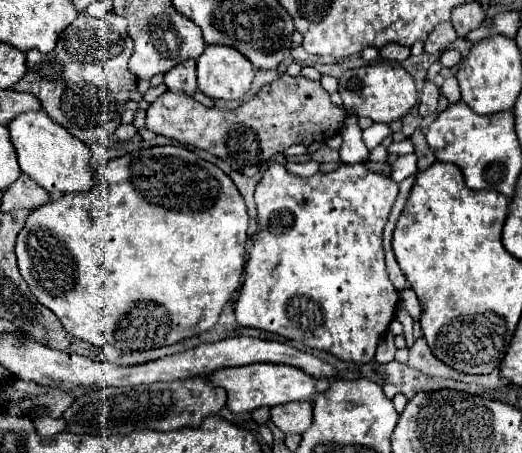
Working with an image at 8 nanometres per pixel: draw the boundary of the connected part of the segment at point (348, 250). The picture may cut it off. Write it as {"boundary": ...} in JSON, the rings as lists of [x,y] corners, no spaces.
{"boundary":[[[340,163],[340,167],[336,171],[330,173],[316,173],[312,177],[298,177],[286,171],[284,165],[268,165],[264,171],[262,181],[256,187],[256,205],[258,205],[258,231],[254,235],[252,241],[252,249],[250,249],[250,261],[246,265],[246,275],[244,275],[244,283],[240,289],[240,297],[236,301],[236,319],[240,325],[244,327],[256,327],[262,331],[270,331],[270,333],[278,333],[290,341],[300,341],[308,347],[316,347],[322,351],[328,351],[332,355],[336,355],[342,361],[356,361],[356,363],[366,363],[374,359],[376,347],[380,343],[380,339],[384,337],[384,333],[388,331],[390,321],[394,319],[396,313],[396,305],[398,305],[398,291],[394,289],[392,281],[388,279],[386,273],[386,265],[384,265],[384,249],[382,249],[382,229],[388,221],[390,209],[394,205],[394,199],[398,195],[398,185],[390,179],[384,177],[382,173],[370,171],[364,163],[356,163],[356,165],[348,165],[348,163]]]}

